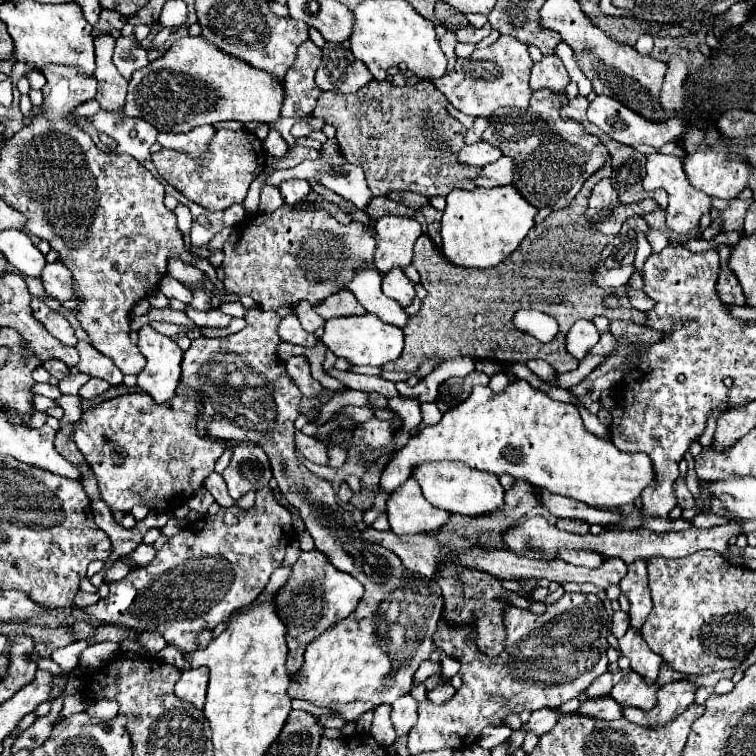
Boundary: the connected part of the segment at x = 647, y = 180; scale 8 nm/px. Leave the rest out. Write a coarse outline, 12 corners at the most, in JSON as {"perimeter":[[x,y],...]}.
{"perimeter":[[647,154],[643,188],[669,196],[667,226],[699,228],[711,198],[687,180],[677,156]]}

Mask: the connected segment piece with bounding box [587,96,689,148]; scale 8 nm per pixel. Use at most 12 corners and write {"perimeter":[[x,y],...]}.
{"perimeter":[[595,96],[591,124],[623,144],[681,140],[687,118],[651,124],[609,96]]}

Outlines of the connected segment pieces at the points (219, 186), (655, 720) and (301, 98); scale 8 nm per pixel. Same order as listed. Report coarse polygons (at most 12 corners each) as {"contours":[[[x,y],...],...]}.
{"contours":[[[217,130],[205,158],[161,148],[159,176],[211,212],[243,202],[267,152]],[[687,680],[657,690],[651,710],[627,708],[623,716],[645,728],[661,728],[695,700]],[[307,40],[285,76],[281,116],[311,114],[321,50]]]}

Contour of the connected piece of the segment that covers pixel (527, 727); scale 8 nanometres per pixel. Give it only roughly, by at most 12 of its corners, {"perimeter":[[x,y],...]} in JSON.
{"perimeter":[[551,708],[531,712],[523,732],[543,736],[557,724]]}

